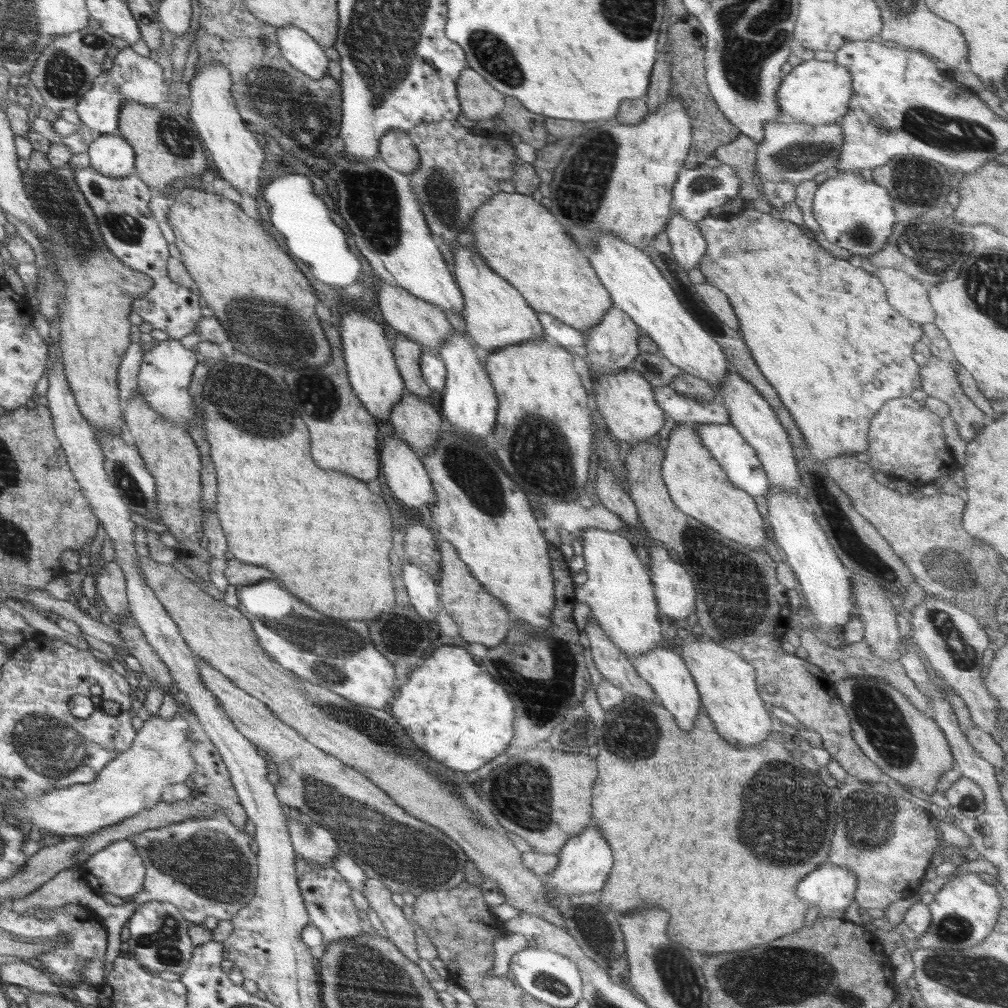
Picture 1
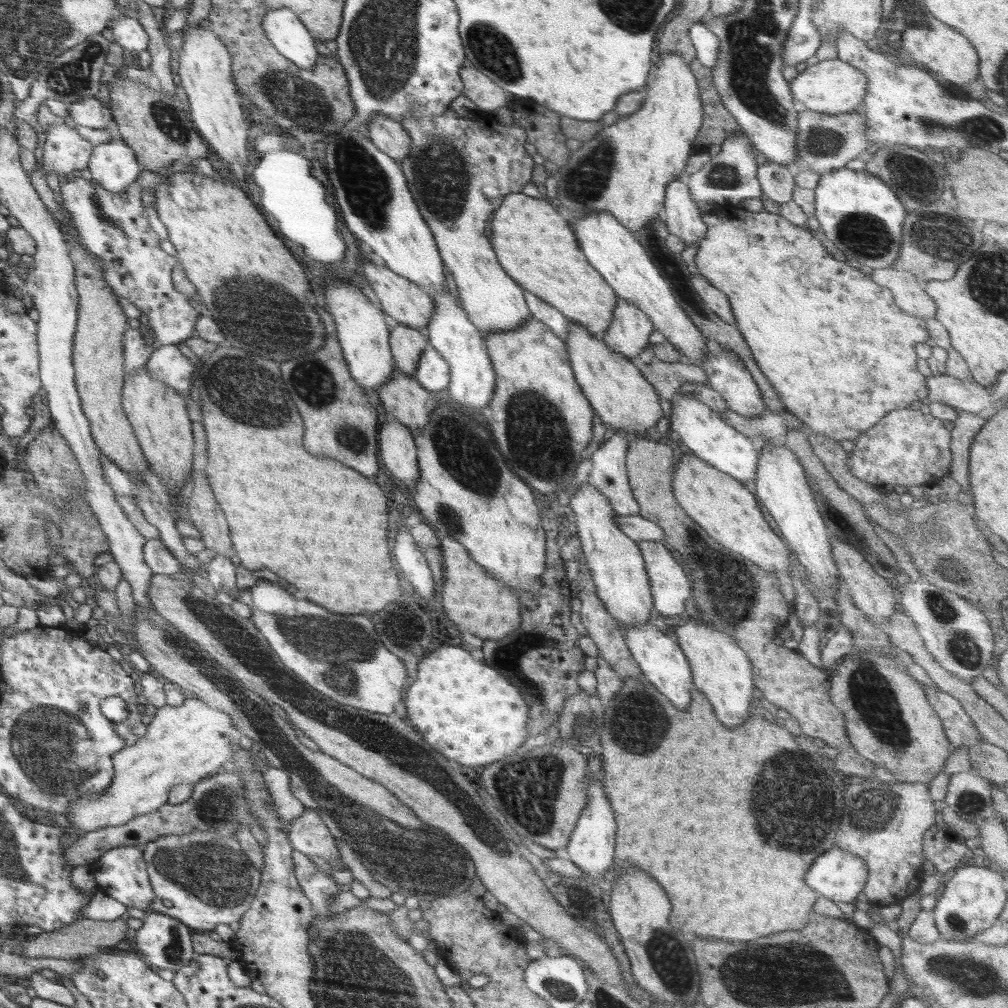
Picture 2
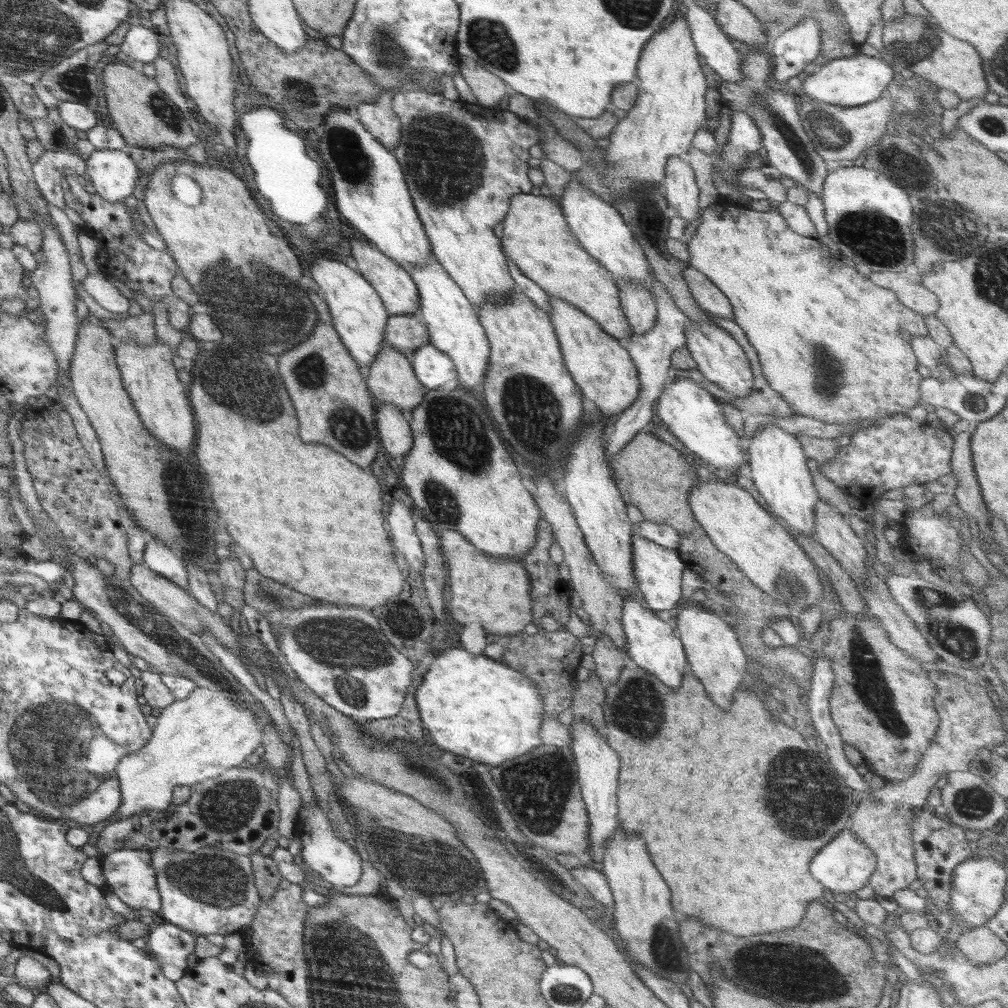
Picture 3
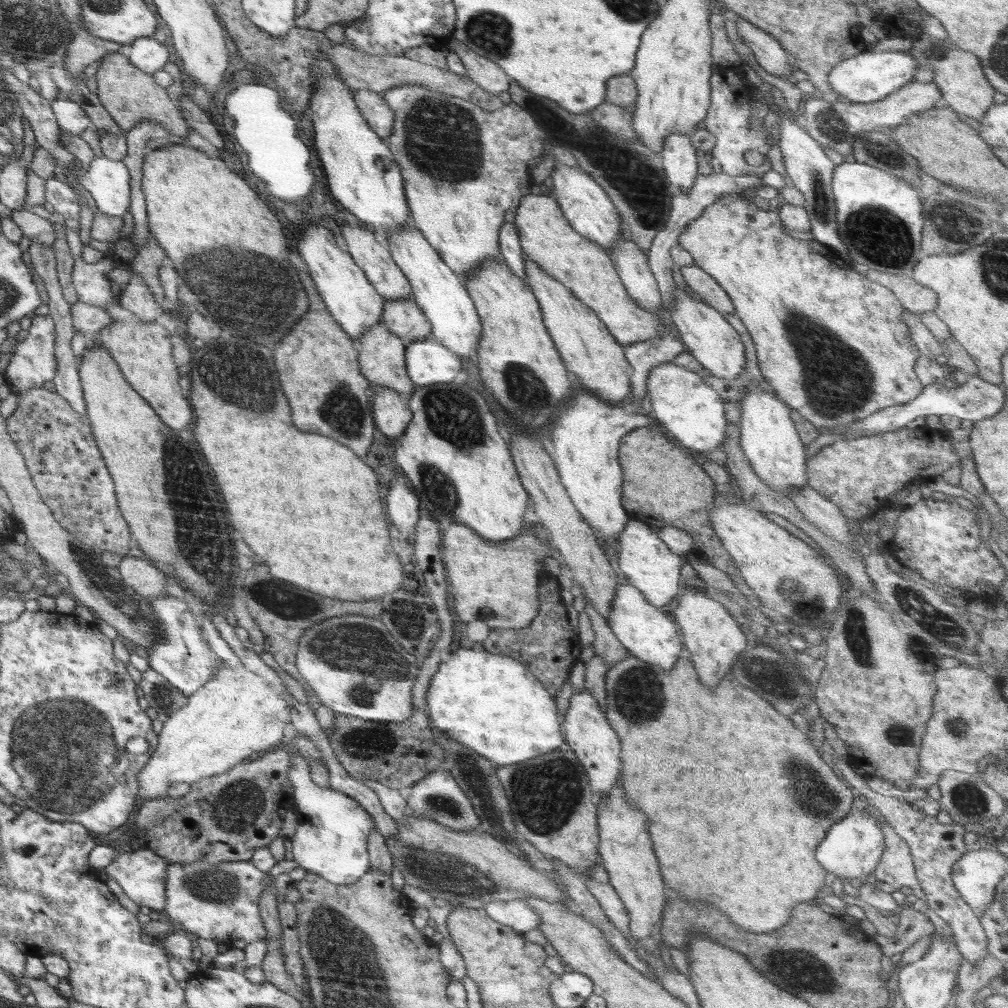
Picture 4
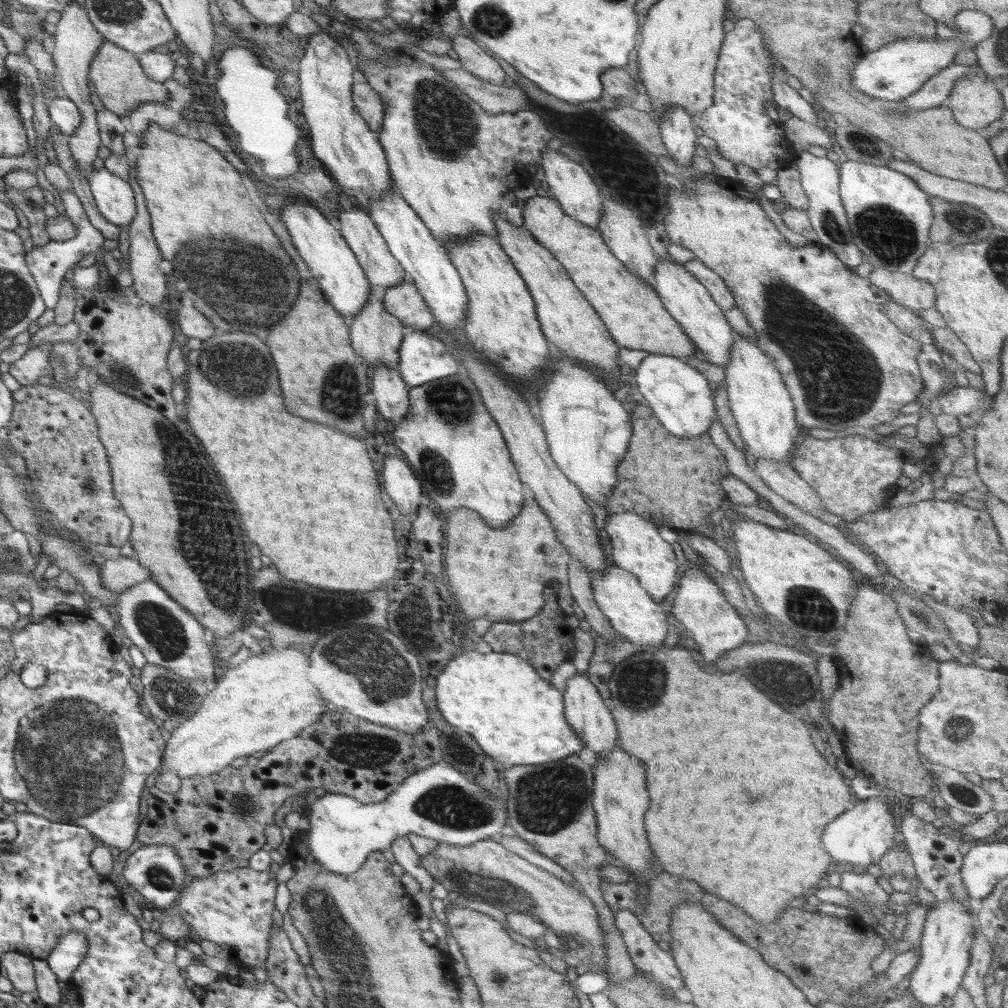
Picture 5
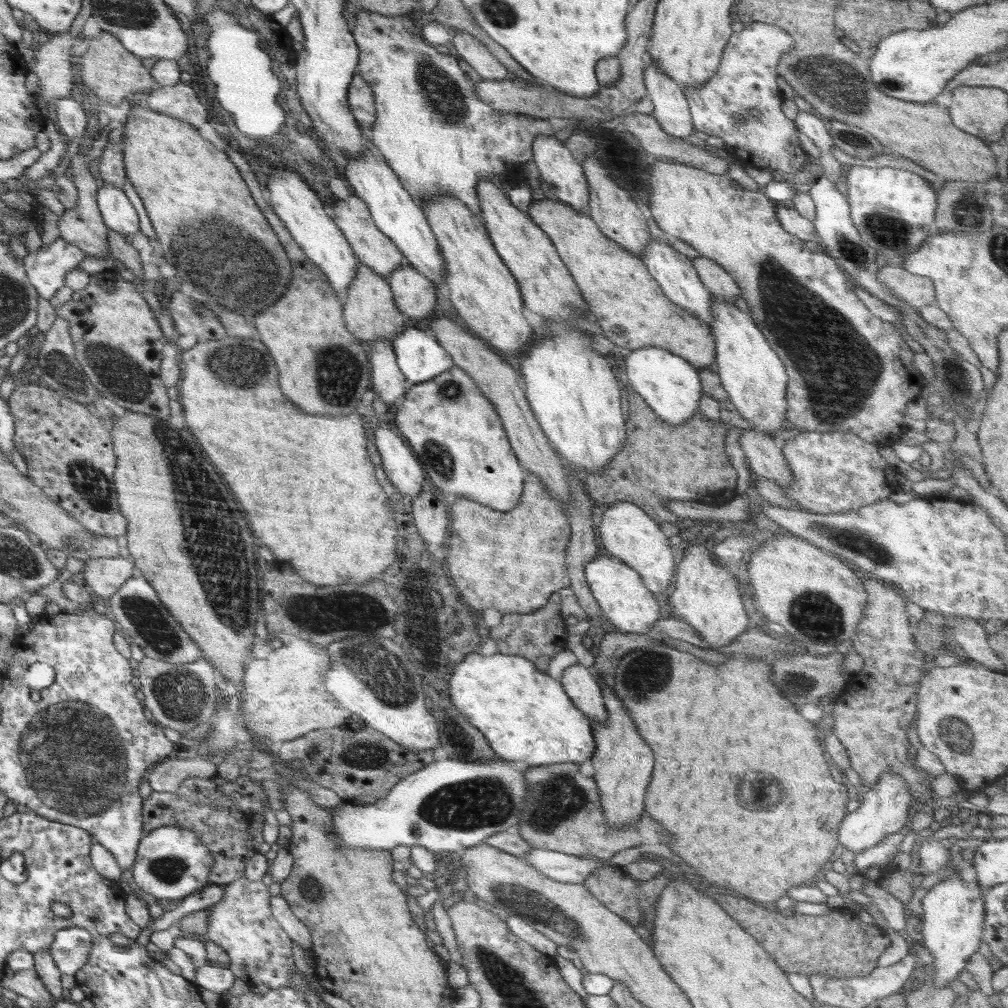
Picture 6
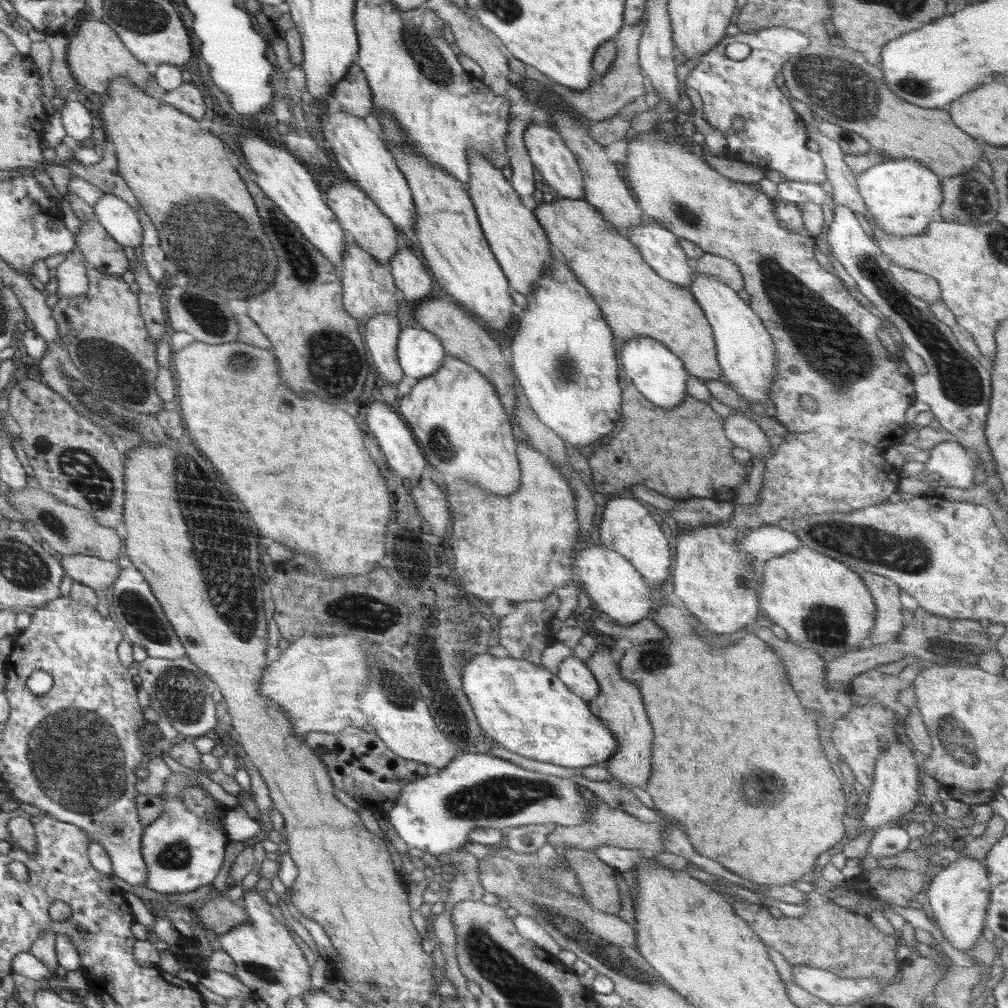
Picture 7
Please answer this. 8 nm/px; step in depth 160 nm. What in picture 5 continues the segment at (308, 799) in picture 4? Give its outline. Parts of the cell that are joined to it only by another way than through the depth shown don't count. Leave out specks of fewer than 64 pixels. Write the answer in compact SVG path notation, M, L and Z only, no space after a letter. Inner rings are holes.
M438 762L402 782L391 795L377 803L363 803L345 794L312 795L306 803L309 818L307 847L327 870L349 875L362 866L371 853L391 847L399 836L431 838L437 842L466 846L497 838L508 822L504 800L493 799L463 772Z

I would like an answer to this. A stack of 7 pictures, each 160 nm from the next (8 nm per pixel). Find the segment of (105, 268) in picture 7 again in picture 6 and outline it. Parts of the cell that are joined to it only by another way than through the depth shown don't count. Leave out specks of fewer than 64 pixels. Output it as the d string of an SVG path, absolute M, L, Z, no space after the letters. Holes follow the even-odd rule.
M78 150L78 153L72 158L67 172L72 174L72 182L76 186L78 192L78 202L74 208L66 209L62 214L58 226L60 228L60 237L66 242L78 246L83 250L86 256L94 258L104 258L109 254L108 230L102 220L101 212L99 211L96 194L98 184L96 178L92 177L89 172L89 163L86 156L89 150Z

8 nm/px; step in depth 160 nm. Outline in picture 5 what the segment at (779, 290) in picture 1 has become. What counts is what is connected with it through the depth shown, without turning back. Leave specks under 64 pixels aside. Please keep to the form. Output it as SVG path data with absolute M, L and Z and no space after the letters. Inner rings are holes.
M704 173L702 178L695 181L694 184L684 183L682 192L678 192L678 194L668 193L666 206L668 216L664 218L661 230L667 234L672 243L691 250L696 255L696 259L701 260L708 268L711 268L724 279L726 287L735 300L736 307L743 312L750 326L755 329L756 343L764 351L764 354L774 361L778 372L782 375L782 380L791 394L795 406L795 419L800 426L806 429L826 428L826 430L844 430L848 426L864 426L864 428L874 429L879 424L892 422L894 418L900 415L899 410L902 406L917 400L918 395L923 391L923 380L916 360L916 356L920 354L922 343L902 333L882 313L882 307L889 302L893 302L892 297L886 292L880 292L881 288L873 286L866 278L856 275L853 269L840 262L825 245L819 242L802 247L790 245L776 229L774 222L764 212L756 195L747 191L743 184L738 181L731 181L714 173Z

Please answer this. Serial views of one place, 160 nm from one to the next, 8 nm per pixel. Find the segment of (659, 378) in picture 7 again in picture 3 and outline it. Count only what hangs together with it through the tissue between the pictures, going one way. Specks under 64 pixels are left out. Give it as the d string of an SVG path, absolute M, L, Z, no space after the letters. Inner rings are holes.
M680 378L671 380L663 386L663 391L657 399L658 405L656 412L658 414L658 422L667 427L676 439L685 444L696 456L699 456L706 464L713 464L716 468L732 468L737 470L741 464L746 464L749 460L745 442L741 442L740 437L736 435L736 431L727 423L723 413L723 408L718 402L718 399L705 391L698 383L687 378Z

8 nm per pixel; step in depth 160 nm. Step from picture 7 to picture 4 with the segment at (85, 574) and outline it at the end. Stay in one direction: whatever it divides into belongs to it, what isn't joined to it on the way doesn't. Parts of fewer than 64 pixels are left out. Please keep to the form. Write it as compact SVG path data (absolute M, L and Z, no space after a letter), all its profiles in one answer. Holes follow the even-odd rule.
M126 555L117 566L123 583L131 586L144 598L170 595L166 590L166 575L144 559Z

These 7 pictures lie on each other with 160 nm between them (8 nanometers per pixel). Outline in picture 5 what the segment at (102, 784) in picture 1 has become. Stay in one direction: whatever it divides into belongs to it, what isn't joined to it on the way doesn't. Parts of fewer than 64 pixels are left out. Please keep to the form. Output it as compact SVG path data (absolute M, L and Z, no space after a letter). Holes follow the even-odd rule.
M284 648L284 649L271 649L270 651L265 651L266 654L253 655L253 657L248 658L245 662L234 669L225 670L220 672L220 679L215 684L211 684L209 693L206 694L202 703L200 703L200 709L187 719L186 721L179 724L176 729L171 733L171 738L168 740L167 752L165 752L163 761L164 768L160 769L160 774L164 772L176 772L180 779L182 778L192 778L192 776L208 776L214 773L220 772L230 766L233 760L240 758L242 756L252 756L254 752L260 752L260 750L270 750L274 748L277 744L284 742L285 740L294 738L296 735L300 734L307 726L316 723L322 714L324 714L324 699L321 698L320 692L316 689L314 684L311 684L310 680L306 678L308 674L308 656L302 654L296 650L296 648Z

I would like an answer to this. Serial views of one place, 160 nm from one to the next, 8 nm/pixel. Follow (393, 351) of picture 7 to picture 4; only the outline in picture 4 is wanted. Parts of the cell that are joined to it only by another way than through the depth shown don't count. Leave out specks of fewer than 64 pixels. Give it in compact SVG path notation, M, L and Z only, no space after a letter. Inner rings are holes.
M378 385L375 386L375 394L370 403L371 414L378 430L394 441L404 436L404 431L413 417L405 396L391 388Z

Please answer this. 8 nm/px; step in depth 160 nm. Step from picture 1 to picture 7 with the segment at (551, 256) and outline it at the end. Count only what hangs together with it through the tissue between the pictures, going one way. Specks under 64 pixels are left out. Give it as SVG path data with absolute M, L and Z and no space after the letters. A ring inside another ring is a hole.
M557 197L541 204L533 211L542 229L546 232L555 251L572 269L580 284L588 290L592 300L600 307L604 320L612 328L614 343L624 344L629 338L647 336L665 344L684 363L690 376L701 380L723 380L722 368L717 359L713 328L705 317L701 306L695 301L689 290L678 288L676 283L658 276L654 269L643 259L642 253L625 236L622 236L612 224L606 222L598 209L588 201Z

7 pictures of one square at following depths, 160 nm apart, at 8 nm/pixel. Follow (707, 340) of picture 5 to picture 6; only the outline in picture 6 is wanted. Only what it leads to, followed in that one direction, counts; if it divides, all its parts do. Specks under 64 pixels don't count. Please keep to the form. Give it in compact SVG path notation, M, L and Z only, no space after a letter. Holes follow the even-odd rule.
M651 239L648 246L641 252L641 259L652 275L652 278L659 284L664 296L670 302L676 303L679 307L685 308L689 313L692 313L697 319L703 320L708 326L712 320L711 304L714 298L711 292L704 286L700 280L692 260L687 256L680 254L671 245L658 242Z

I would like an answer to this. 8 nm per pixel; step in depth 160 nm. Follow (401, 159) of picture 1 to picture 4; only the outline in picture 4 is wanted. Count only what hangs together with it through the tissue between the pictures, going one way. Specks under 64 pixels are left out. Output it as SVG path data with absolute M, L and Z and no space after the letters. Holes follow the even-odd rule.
M358 89L353 99L364 120L378 136L384 138L392 134L394 113L381 93Z

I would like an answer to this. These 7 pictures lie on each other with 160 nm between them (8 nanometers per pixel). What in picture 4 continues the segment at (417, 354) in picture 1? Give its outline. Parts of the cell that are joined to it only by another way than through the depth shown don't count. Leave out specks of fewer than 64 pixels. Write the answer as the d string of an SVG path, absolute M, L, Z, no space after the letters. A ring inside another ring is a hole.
M413 296L406 300L385 300L381 321L389 331L396 333L406 343L431 336L432 325Z

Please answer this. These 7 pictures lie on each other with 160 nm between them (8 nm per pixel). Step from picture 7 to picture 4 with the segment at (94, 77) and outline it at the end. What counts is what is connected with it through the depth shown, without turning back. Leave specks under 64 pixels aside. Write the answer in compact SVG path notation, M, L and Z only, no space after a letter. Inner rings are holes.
M116 51L104 55L94 80L97 83L100 102L124 132L143 120L152 119L162 123L169 130L169 134L178 136L189 134L184 116L168 97L166 88L160 85L151 73L136 68L126 56L126 52Z

